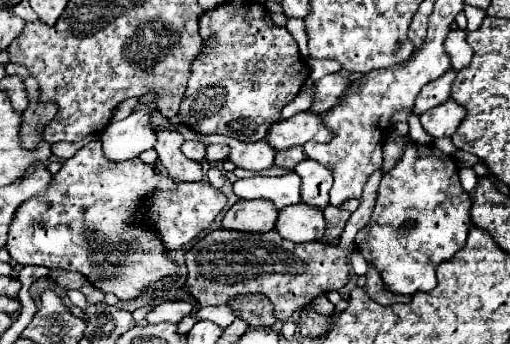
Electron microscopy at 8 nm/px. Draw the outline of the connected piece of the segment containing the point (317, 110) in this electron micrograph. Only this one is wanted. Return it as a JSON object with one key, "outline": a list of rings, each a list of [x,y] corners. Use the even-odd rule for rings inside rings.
{"outline":[[[329,74],[321,80],[307,80],[303,84],[303,88],[311,88],[313,90],[313,104],[307,112],[313,114],[325,114],[329,108],[333,108],[337,104],[337,100],[343,96],[343,92],[347,90],[347,84],[351,80],[341,76],[341,74]]]}

